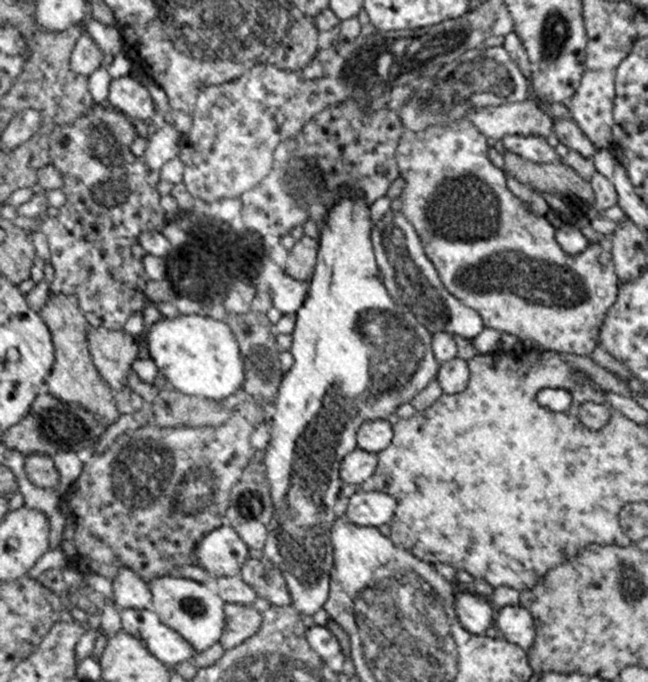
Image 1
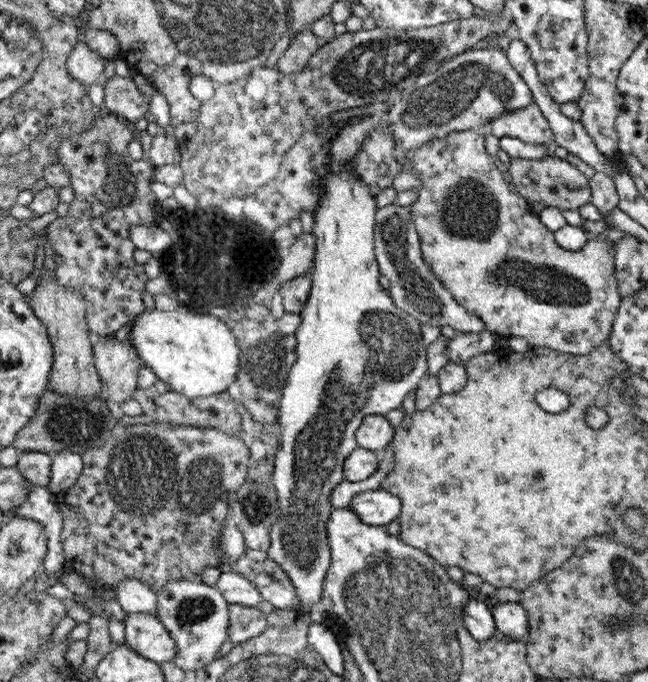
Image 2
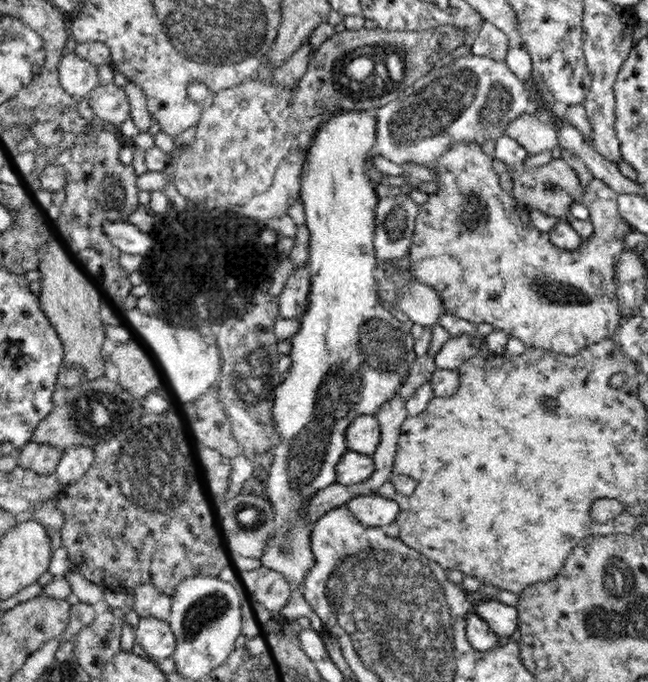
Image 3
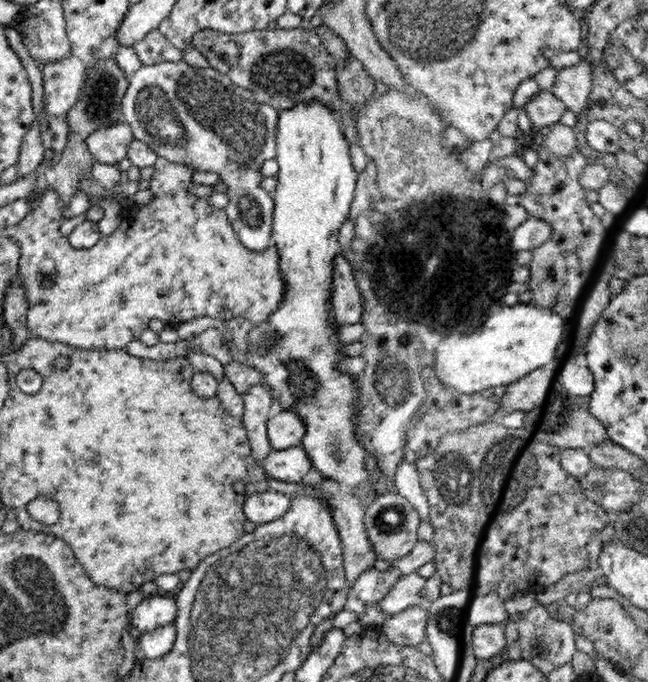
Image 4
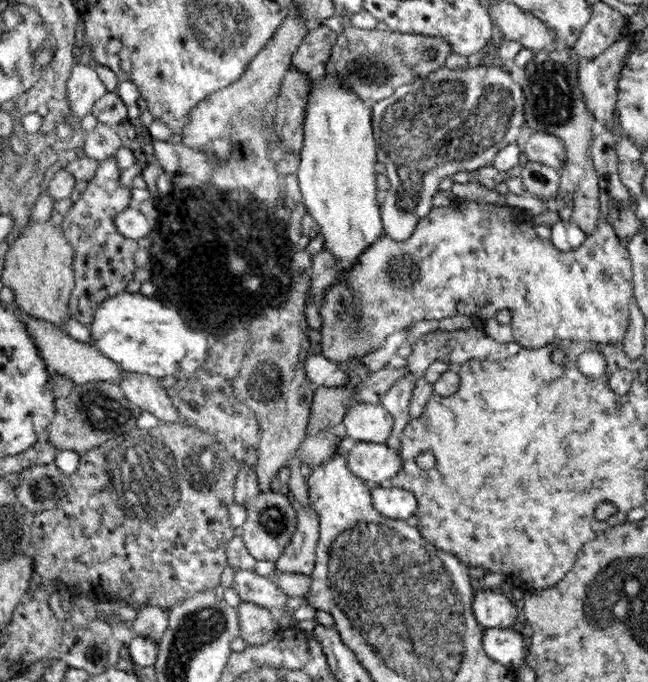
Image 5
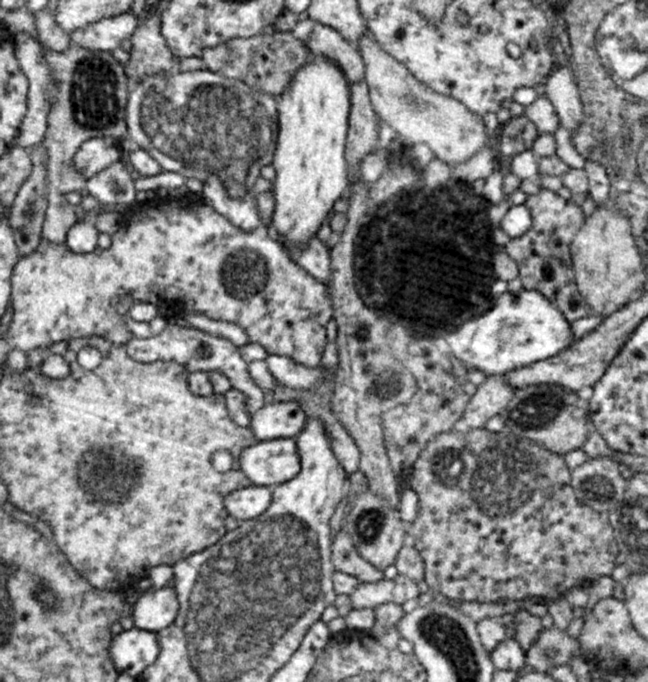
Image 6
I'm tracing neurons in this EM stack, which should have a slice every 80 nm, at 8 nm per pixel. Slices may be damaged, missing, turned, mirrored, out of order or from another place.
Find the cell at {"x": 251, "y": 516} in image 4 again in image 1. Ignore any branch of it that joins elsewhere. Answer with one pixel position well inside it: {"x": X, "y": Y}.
{"x": 373, "y": 509}

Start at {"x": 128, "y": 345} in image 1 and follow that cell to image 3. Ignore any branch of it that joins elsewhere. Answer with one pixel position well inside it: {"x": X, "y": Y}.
{"x": 140, "y": 374}

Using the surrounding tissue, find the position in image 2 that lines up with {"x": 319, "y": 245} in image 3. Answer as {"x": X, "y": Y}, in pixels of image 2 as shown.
{"x": 324, "y": 243}

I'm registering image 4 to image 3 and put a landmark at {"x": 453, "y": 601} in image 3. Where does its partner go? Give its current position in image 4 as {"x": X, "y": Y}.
{"x": 192, "y": 600}

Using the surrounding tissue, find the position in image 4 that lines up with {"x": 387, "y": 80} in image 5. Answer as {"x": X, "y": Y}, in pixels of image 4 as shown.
{"x": 264, "y": 81}

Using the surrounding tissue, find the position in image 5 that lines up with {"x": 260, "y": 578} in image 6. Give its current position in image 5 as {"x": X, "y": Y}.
{"x": 387, "y": 578}

